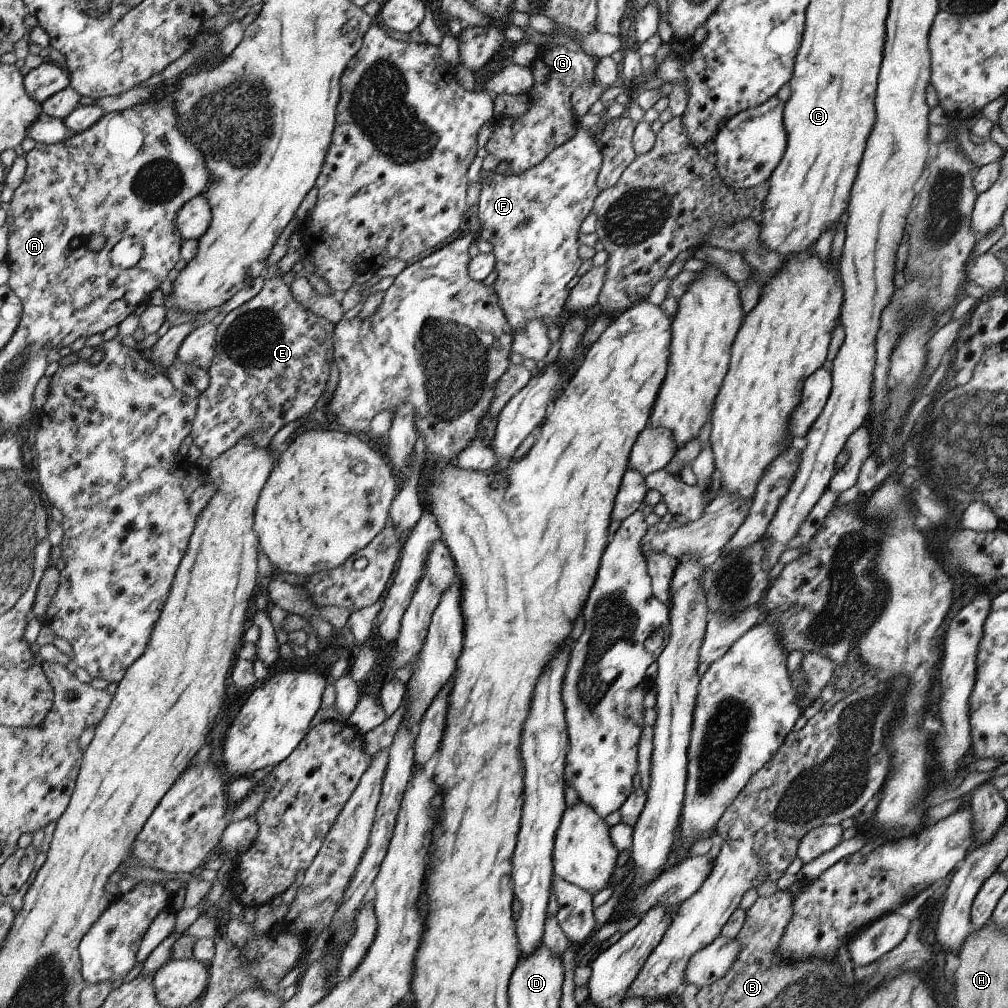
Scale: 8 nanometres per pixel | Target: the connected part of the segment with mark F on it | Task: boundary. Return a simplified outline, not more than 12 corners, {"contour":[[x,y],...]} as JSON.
{"contour":[[592,136],[480,182],[510,326],[563,324],[600,194]]}

